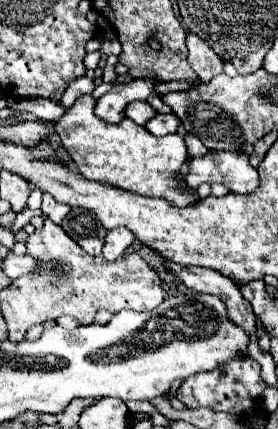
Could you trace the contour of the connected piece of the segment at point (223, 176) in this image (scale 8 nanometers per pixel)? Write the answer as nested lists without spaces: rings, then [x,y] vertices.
[[[209,153],[205,157],[193,157],[191,169],[185,177],[189,189],[197,189],[203,183],[221,183],[231,193],[249,195],[259,189],[259,173],[251,167],[245,153]]]

